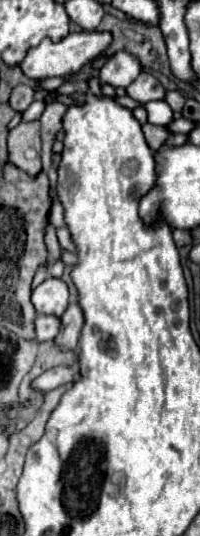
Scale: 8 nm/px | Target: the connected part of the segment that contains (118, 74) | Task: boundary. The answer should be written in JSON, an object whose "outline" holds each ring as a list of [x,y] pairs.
{"outline":[[[117,51],[101,67],[99,81],[109,83],[113,87],[129,87],[131,81],[135,81],[139,73],[141,73],[141,63],[127,51]]]}

